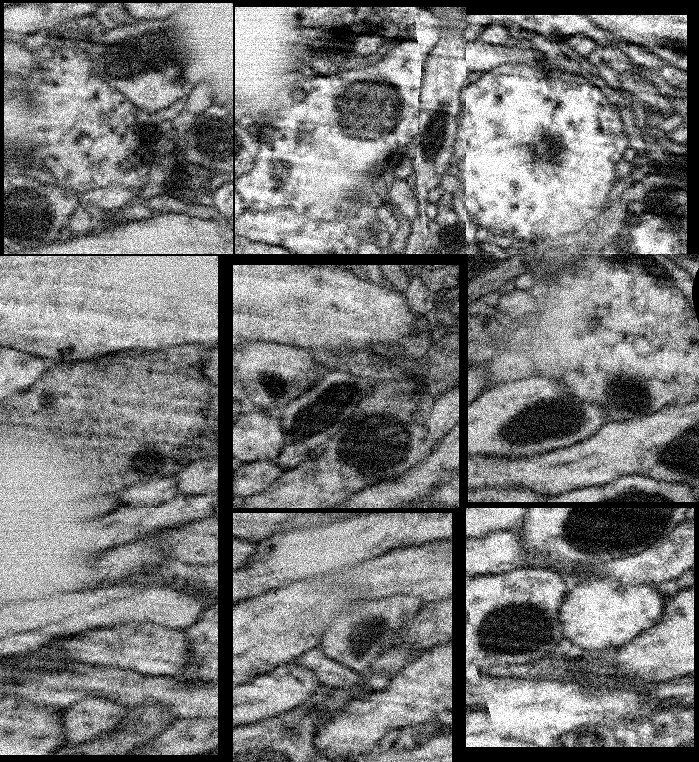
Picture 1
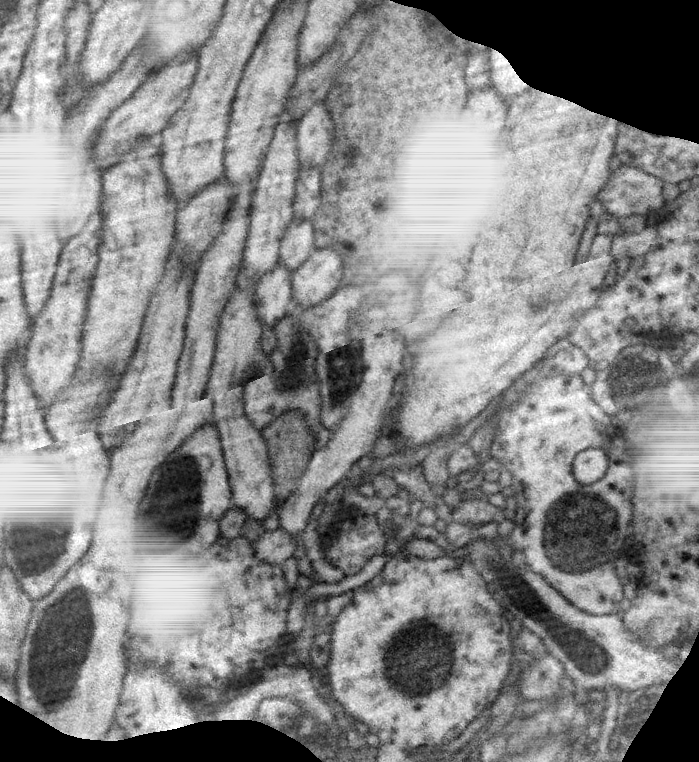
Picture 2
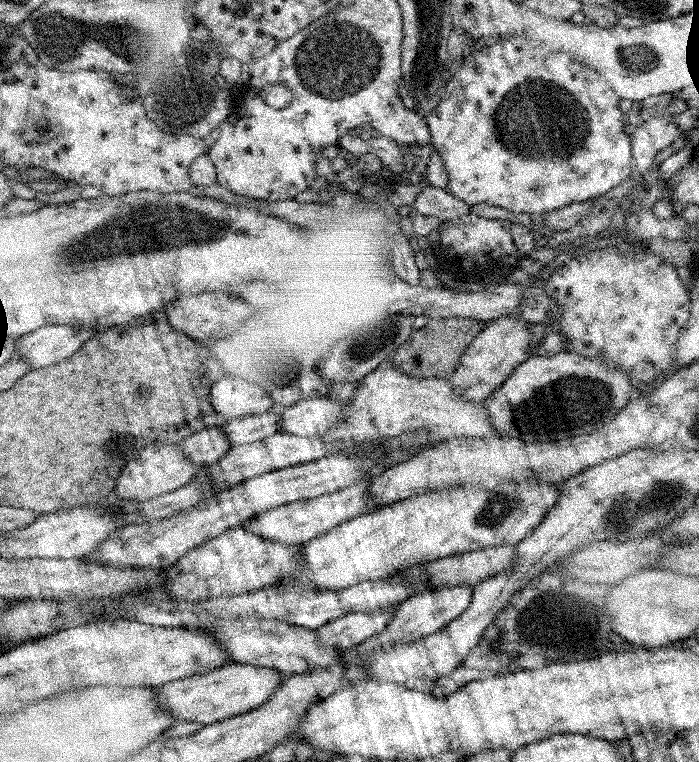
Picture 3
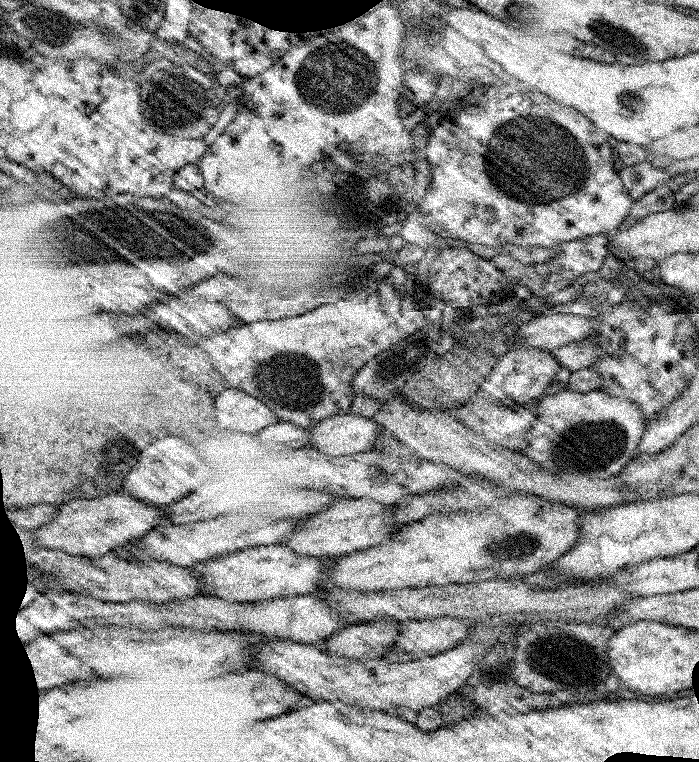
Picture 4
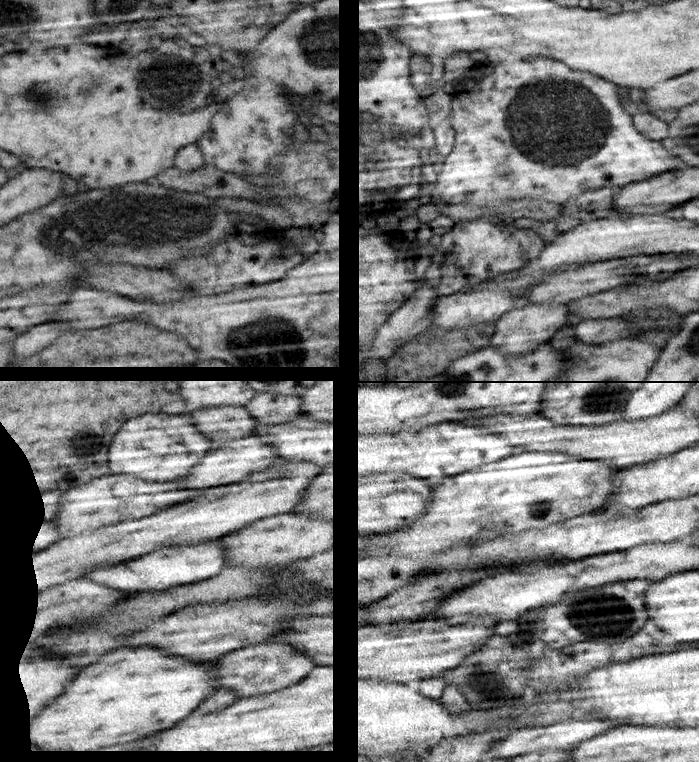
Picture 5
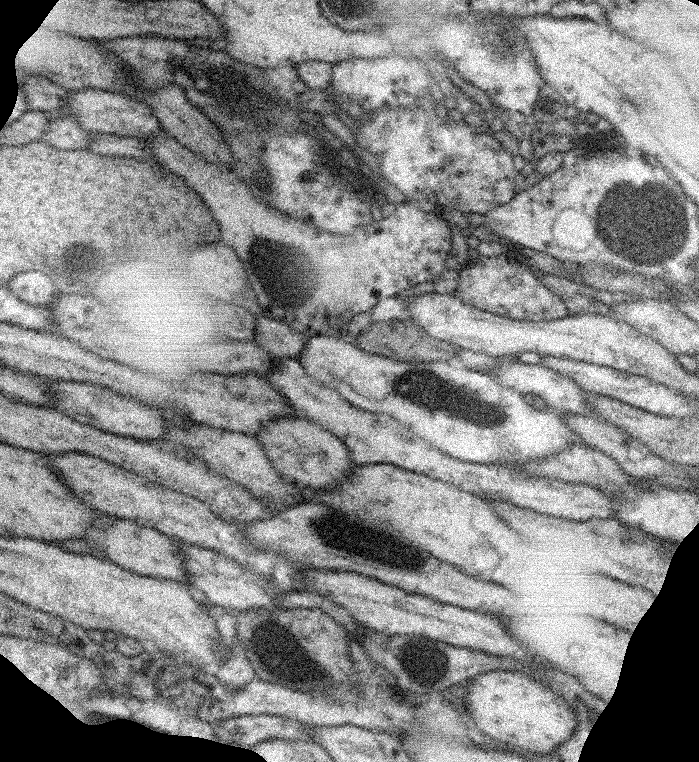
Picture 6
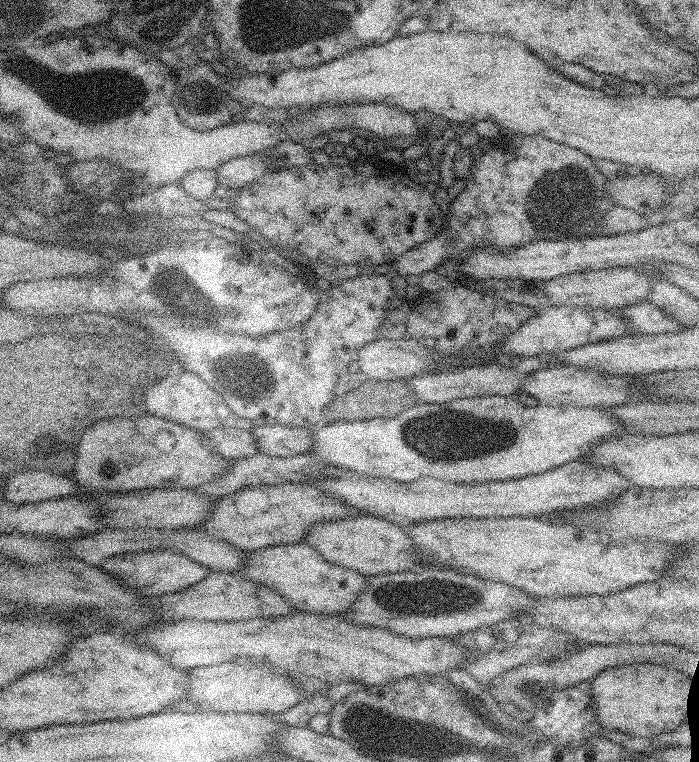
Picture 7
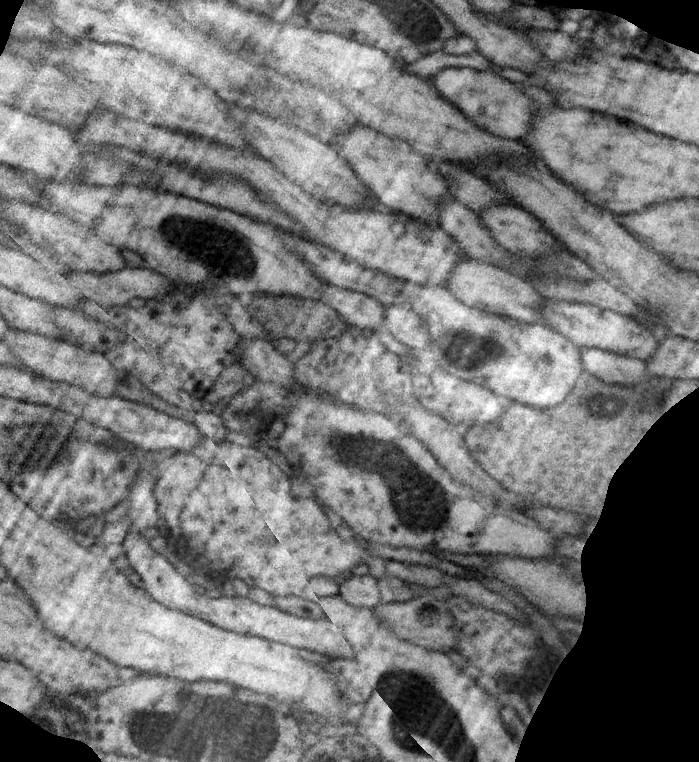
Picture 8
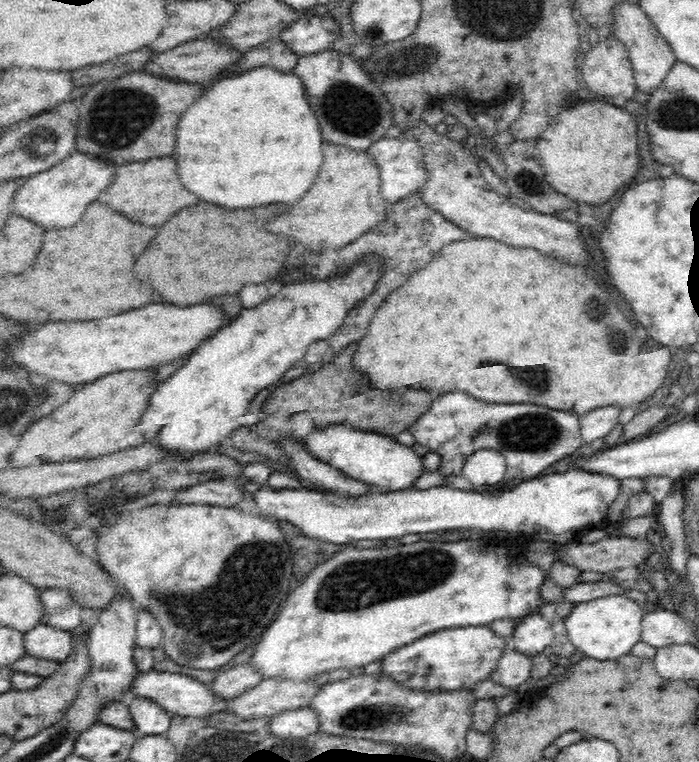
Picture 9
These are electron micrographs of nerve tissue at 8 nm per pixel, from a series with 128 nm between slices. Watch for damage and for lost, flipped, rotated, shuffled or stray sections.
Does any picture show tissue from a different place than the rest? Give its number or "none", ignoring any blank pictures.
9

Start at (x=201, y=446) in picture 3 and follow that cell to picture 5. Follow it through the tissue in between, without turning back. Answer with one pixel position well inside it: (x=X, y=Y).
(x=222, y=425)

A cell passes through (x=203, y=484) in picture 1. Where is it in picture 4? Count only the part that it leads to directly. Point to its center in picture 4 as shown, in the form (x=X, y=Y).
(x=283, y=436)

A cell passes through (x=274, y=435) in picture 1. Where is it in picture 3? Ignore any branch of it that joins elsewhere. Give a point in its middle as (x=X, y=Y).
(x=234, y=398)

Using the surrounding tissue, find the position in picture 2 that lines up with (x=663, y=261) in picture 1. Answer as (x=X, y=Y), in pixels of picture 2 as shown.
(x=250, y=688)

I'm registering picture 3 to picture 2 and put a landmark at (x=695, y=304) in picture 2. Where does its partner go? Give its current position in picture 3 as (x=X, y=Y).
(x=88, y=101)

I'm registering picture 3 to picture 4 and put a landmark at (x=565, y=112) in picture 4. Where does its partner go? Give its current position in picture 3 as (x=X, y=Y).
(x=567, y=73)

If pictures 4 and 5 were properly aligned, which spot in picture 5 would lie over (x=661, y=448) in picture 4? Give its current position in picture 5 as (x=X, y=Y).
(x=666, y=395)

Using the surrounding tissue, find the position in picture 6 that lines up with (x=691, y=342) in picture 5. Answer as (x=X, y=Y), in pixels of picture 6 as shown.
(x=637, y=478)

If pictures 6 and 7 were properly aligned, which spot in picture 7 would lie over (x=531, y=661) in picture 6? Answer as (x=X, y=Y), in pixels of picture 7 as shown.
(x=625, y=648)

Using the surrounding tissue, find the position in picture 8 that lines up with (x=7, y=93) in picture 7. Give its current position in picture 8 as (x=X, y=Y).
(x=493, y=744)

